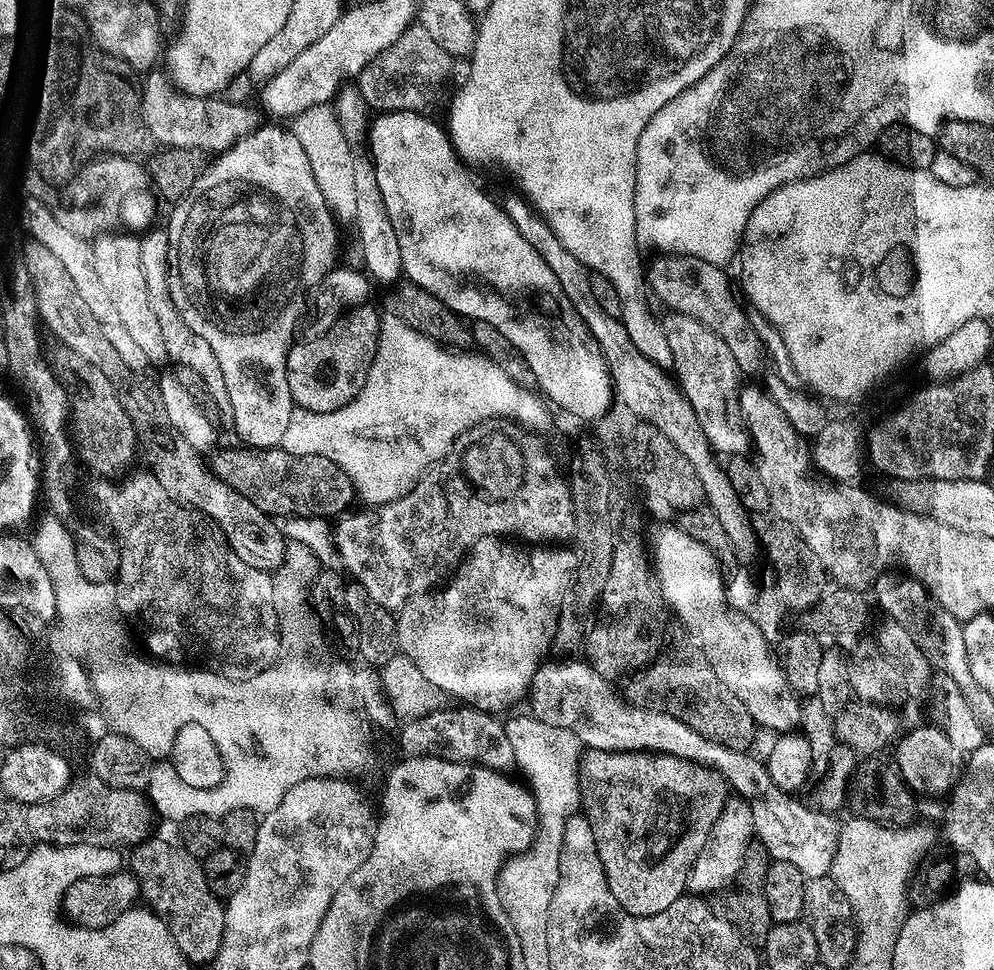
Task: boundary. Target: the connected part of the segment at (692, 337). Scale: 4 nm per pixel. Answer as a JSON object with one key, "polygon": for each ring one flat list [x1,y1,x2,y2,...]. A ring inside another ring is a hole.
{"polygon":[[669,311,668,317,662,320,666,342,670,346,670,368,678,381,678,387,693,407,695,417,702,426,702,431,720,454,744,454,749,451,750,437,744,423,744,415,740,412,738,399,738,369,734,362,734,354,698,318,690,318,681,312]]}

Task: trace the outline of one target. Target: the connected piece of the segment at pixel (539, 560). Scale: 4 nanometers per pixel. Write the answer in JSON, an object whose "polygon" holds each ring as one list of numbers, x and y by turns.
{"polygon":[[487,536,478,542,474,542,468,549,468,555,456,565,454,571,447,577,443,586,437,587,430,592,423,592,414,598,410,598,398,611,396,617,396,647,429,682,434,682,453,701,461,700,461,705,477,712,490,712,500,714,503,708,508,708,516,699,529,689,532,678,540,665,544,663,546,654,547,635,554,627,554,618,557,613,557,605,560,604,562,587,568,581,568,571,562,570,562,558,553,558,554,547,552,546,521,546,516,542,509,542,507,539,498,536]]}

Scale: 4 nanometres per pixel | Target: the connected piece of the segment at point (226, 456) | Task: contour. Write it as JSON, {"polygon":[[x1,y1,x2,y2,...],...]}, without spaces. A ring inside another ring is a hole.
{"polygon":[[279,446,259,450,239,447,221,447,211,457,210,471,216,479,242,494,242,498,258,506,258,510,266,513,269,518,339,517,347,513,352,500,354,502,352,482,339,466,330,462,330,458,290,454]]}

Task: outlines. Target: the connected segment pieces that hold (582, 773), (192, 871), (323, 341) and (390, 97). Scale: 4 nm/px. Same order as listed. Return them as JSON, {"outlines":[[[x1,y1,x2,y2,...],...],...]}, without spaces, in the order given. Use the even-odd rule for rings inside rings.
{"outlines":[[[589,748,580,757,576,786,579,788,582,815,588,821,592,831,594,846,608,879,610,894,614,894,618,906,622,906,622,910,626,910,632,916,653,916,662,914,674,901,681,899,686,892,688,871,694,866,694,862,698,858,698,850,702,850,709,830,718,818,721,809,724,808,726,793,724,793,725,785,722,783,721,777,711,768,706,768,703,764,696,764,693,760,684,760,681,756,667,756,661,752,655,754,650,752,603,752]],[[145,839,131,849,127,867,138,882,143,903,148,903,145,905,168,928,181,953,188,954,221,931,223,905,204,885,201,865,193,857,179,846,171,848,164,840,152,839]],[[371,303,360,304,352,308,326,334,318,338,300,340,293,343,288,350,286,358,286,374,290,386,290,394,295,407,305,408,311,412,333,412,342,406,346,406,362,390,366,382,366,374,370,374,370,366,374,362,374,354,378,346,378,334,380,333,381,313,372,309]],[[409,26,394,42,368,63,367,68,358,76,358,87,369,109,386,112,431,113,432,104,440,100,444,83,452,72,453,57,448,55,426,30,419,26],[380,108,380,109,376,109]]]}

